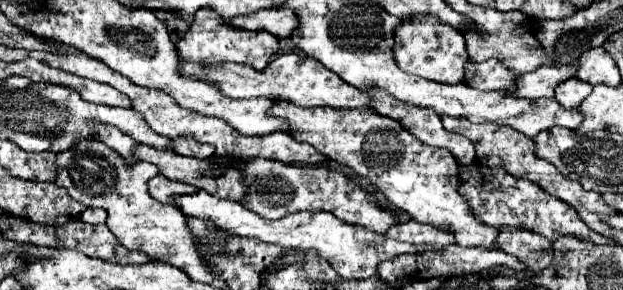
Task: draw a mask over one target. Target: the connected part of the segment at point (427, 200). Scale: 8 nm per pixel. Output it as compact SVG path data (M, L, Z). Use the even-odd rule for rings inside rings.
M272 99L268 115L288 121L290 135L296 141L308 143L328 159L354 169L356 175L380 189L392 205L406 211L412 219L452 229L460 247L496 249L496 237L500 229L484 225L472 217L472 211L456 189L460 181L456 177L458 163L446 149L420 143L398 121L372 113L370 109L302 109L292 101Z

